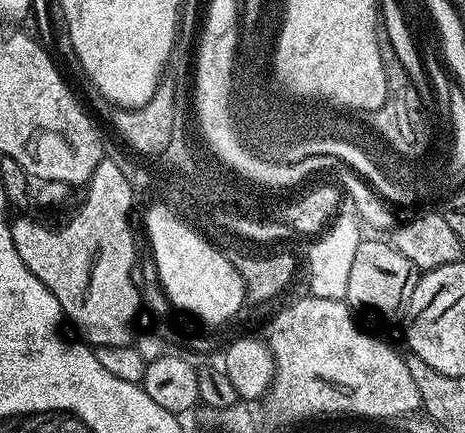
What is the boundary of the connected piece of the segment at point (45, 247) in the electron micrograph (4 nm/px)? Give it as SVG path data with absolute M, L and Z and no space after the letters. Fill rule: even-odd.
M105 158L101 160L100 165L94 170L92 179L86 185L88 197L84 200L84 205L76 212L76 217L69 224L64 224L61 228L47 228L44 224L39 224L36 220L16 220L11 221L12 237L14 238L14 250L18 250L18 258L22 258L22 262L26 262L26 266L30 270L30 274L34 274L38 279L48 287L54 294L54 298L58 298L61 309L65 313L72 312L72 320L80 327L80 332L85 341L92 346L126 346L132 344L134 337L137 335L136 330L136 311L142 308L142 292L136 289L136 284L132 281L132 267L136 264L136 240L132 237L132 224L128 221L128 215L134 209L134 195L130 193L128 182L125 182L121 172L117 172L118 166L115 165L113 159Z

